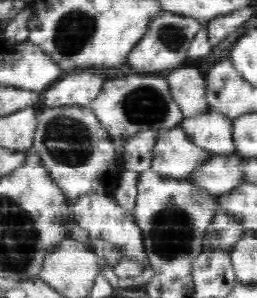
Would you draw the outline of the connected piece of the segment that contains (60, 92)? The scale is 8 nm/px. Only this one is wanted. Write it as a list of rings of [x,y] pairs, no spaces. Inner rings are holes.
[[[77,71],[77,73],[71,73],[67,75],[65,79],[56,81],[55,85],[51,86],[51,89],[45,91],[45,108],[47,107],[61,107],[61,106],[89,106],[89,102],[95,99],[102,90],[103,77],[93,73],[93,71]]]

